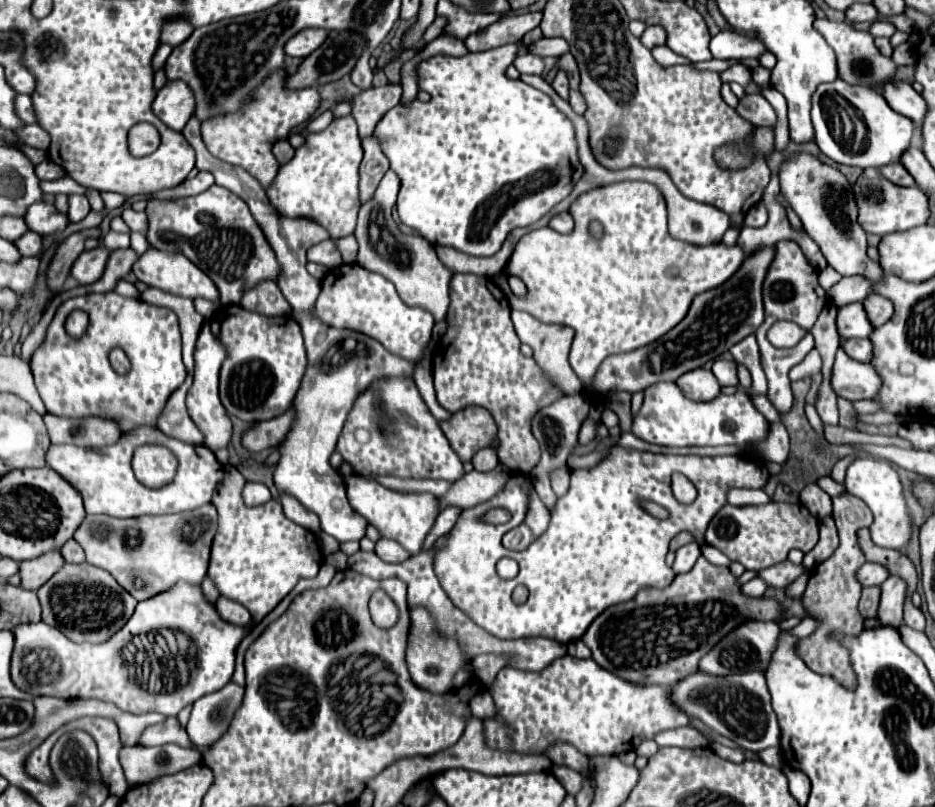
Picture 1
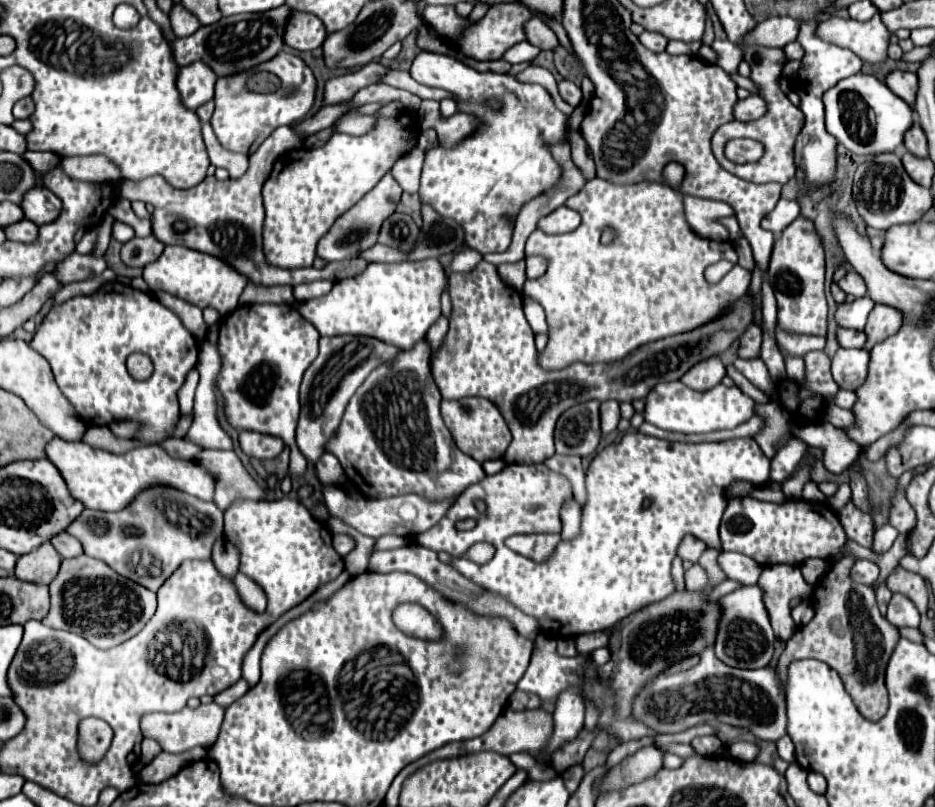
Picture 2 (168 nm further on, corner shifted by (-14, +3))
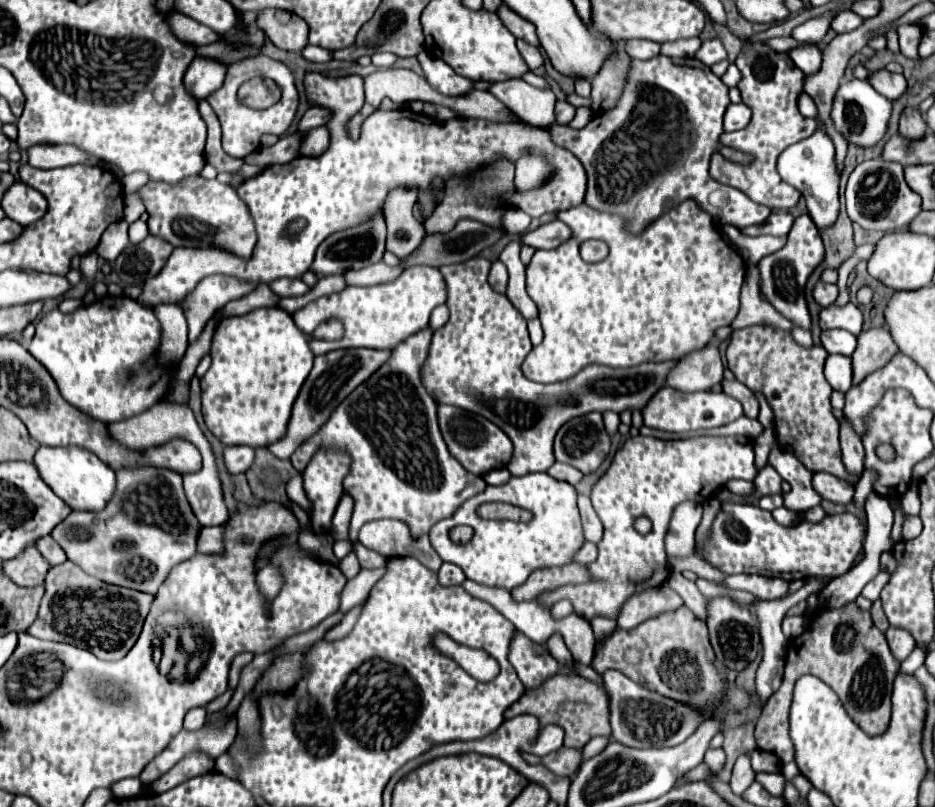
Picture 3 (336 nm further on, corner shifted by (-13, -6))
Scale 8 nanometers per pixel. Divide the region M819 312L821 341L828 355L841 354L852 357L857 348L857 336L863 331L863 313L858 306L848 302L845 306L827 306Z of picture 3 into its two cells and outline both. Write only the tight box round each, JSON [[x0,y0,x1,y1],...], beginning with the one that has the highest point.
[[819,302,863,337],[821,329,857,357]]

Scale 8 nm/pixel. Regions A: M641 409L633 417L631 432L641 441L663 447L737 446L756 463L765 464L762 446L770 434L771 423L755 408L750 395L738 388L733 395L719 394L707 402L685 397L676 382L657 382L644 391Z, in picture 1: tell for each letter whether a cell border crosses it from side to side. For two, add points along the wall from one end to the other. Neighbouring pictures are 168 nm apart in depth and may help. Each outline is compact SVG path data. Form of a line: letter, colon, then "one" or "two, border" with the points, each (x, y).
A: one

